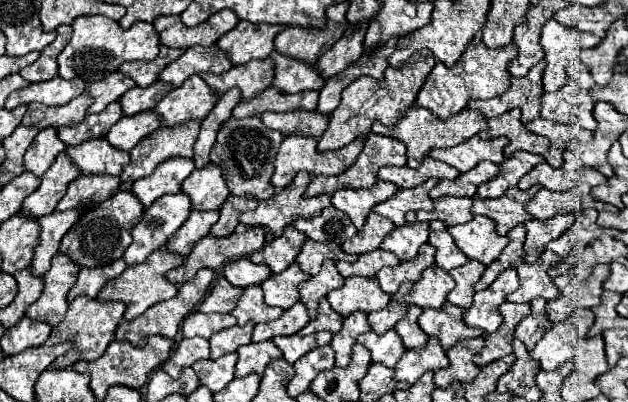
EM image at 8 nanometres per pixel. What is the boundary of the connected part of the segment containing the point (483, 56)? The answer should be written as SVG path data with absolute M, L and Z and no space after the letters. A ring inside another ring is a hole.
M473 39L455 67L447 69L443 63L437 63L433 67L417 95L417 105L429 109L439 119L447 119L463 111L471 99L491 99L495 95L503 95L503 91L507 91L507 87L511 85L511 75L507 67L515 59L515 55L517 49L513 43L503 49L487 49L481 39Z

